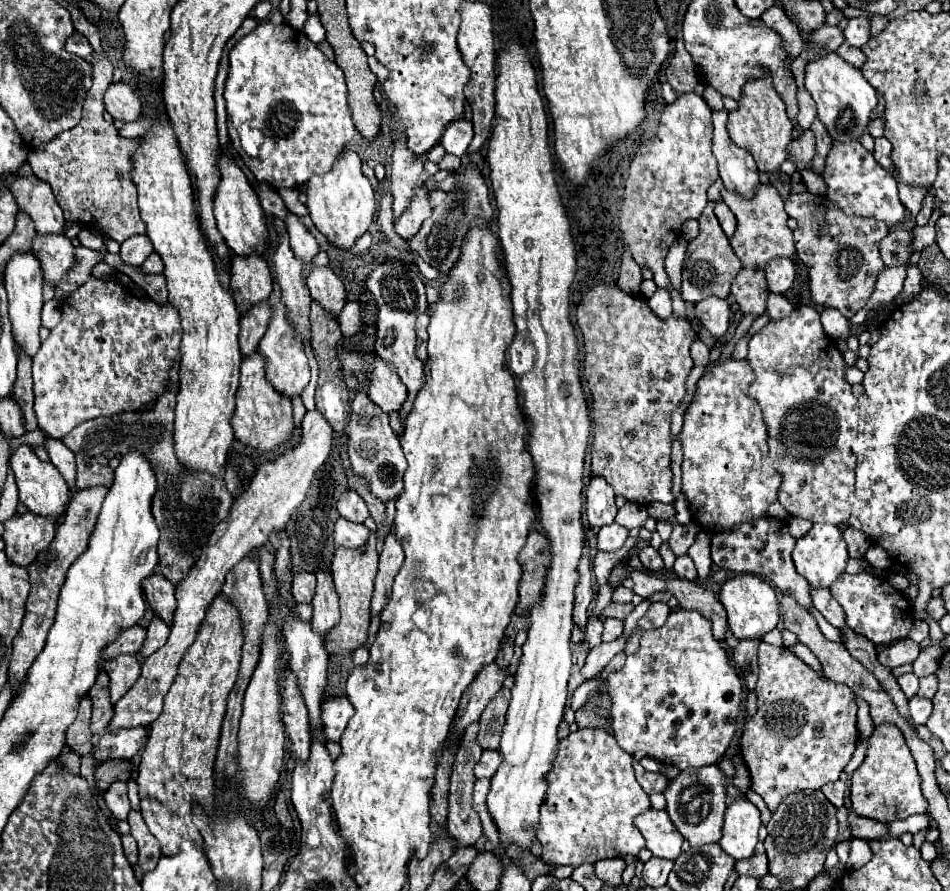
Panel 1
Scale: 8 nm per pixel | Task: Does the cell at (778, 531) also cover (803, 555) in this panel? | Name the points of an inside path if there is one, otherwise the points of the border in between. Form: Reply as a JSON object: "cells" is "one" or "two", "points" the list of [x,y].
{"cells":"two","points":[[797,539],[796,547],[792,552],[792,560],[798,574],[801,574],[808,581],[811,588]]}

